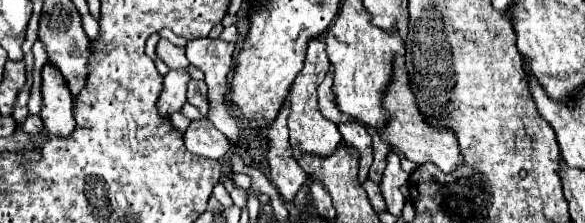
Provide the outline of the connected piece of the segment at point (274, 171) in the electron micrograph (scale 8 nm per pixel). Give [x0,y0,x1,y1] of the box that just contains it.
[268,101,306,201]

